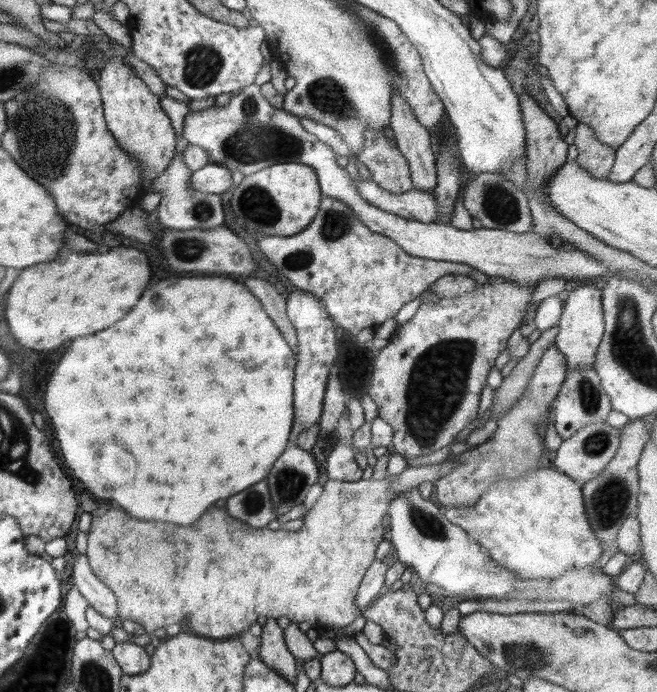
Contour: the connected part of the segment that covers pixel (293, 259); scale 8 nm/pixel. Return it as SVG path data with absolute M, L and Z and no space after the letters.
M328 197L322 198L318 213L307 228L288 238L264 236L262 240L258 240L258 248L262 250L264 257L270 260L270 264L276 266L276 271L284 274L296 288L320 297L327 313L332 316L332 321L355 336L364 329L378 328L390 318L395 318L402 306L429 290L431 284L441 276L469 276L473 270L470 266L460 263L412 257L404 253L392 239L370 231L350 207Z

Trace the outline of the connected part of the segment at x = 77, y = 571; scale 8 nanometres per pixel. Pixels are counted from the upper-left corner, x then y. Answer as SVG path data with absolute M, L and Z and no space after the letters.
M78 554L73 566L74 586L102 616L111 622L118 618L118 601L115 594L92 572L86 554Z

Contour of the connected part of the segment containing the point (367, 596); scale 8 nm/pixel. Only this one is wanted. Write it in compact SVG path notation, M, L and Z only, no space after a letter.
M375 559L368 567L355 596L355 605L360 610L360 614L385 590L385 574L389 567L390 562L387 559Z

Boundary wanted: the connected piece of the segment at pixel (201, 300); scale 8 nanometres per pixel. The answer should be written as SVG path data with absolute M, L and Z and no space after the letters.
M174 278L168 282L162 280L154 284L154 288L146 288L138 300L138 308L130 310L112 328L92 336L76 338L54 368L52 378L46 386L44 402L50 416L50 424L56 430L56 440L60 444L64 462L72 470L72 474L86 486L86 490L90 490L90 494L104 500L112 500L112 504L118 504L134 518L146 522L162 520L188 526L196 522L216 500L230 498L244 488L264 480L274 467L276 458L290 444L288 440L291 436L294 410L292 384L296 361L295 354L278 332L278 328L264 314L264 308L244 284L226 278Z

